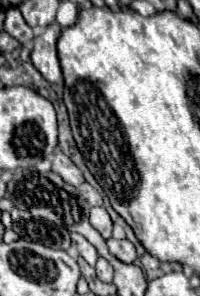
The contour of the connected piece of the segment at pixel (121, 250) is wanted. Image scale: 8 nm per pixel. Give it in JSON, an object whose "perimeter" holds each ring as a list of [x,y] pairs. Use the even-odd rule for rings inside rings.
{"perimeter":[[[108,239],[106,243],[108,243],[108,249],[110,249],[110,253],[112,253],[114,257],[118,257],[118,259],[124,261],[124,263],[134,263],[134,259],[136,259],[136,249],[134,249],[134,245],[132,245],[128,239],[124,239],[124,241]]]}

